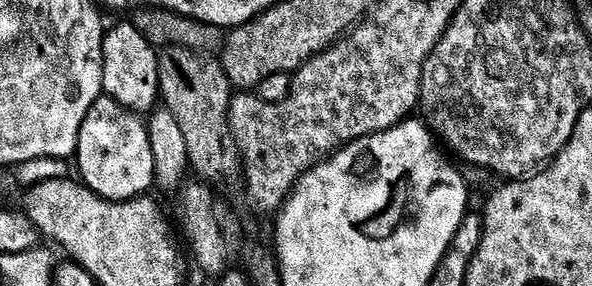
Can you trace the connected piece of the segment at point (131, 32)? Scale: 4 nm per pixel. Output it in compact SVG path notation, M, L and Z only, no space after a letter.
M136 23L117 24L105 33L105 65L103 84L112 103L134 114L146 114L159 104L161 95L161 61L158 49L147 42L147 38Z

